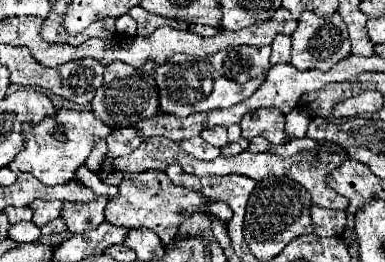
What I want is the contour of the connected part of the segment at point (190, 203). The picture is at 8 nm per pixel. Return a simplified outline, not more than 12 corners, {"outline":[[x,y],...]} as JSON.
{"outline":[[165,172],[133,174],[107,202],[107,222],[173,244],[207,198]]}

